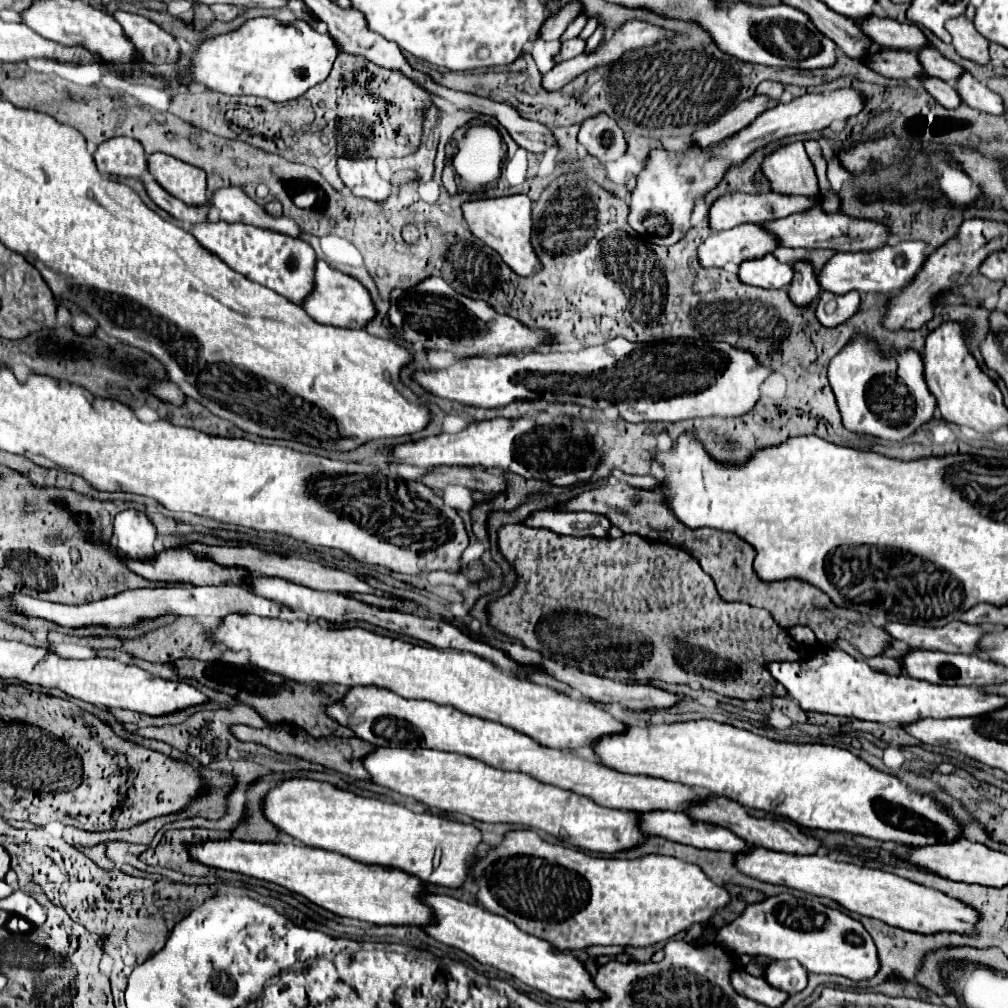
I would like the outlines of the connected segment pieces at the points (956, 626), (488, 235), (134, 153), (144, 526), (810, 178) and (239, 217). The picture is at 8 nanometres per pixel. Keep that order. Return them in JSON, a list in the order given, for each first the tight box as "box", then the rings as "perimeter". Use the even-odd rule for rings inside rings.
[{"box":[886,620,984,654],"perimeter":[[[960,620],[936,628],[920,624],[890,624],[886,626],[886,632],[916,650],[958,654],[976,654],[976,646],[984,636],[984,628],[970,626]]]},{"box":[462,194,542,276],"perimeter":[[[526,194],[504,196],[504,198],[488,198],[488,200],[472,200],[462,206],[464,218],[468,222],[470,232],[480,238],[486,246],[500,254],[500,258],[518,274],[518,276],[532,276],[540,270],[542,262],[532,248],[530,234],[532,234],[532,202]]]},{"box":[94,138,146,178],"perimeter":[[[112,138],[94,152],[96,166],[102,174],[138,178],[146,170],[146,152],[140,142],[132,138]]]},{"box":[114,510,156,560],"perimeter":[[[124,510],[114,518],[114,536],[116,536],[116,546],[128,560],[152,560],[156,556],[154,550],[154,540],[156,540],[156,528],[154,524],[146,518],[144,512],[138,510]]]},{"box":[760,140,820,208],"perimeter":[[[796,140],[780,146],[768,158],[764,158],[760,170],[762,176],[770,182],[770,192],[806,196],[814,200],[814,208],[820,208],[818,178],[802,142]]]},{"box":[212,186,302,238],"perimeter":[[[234,186],[220,188],[218,192],[214,192],[212,204],[218,210],[220,220],[224,222],[244,222],[258,228],[280,232],[290,238],[300,238],[302,234],[300,226],[292,218],[270,216],[262,206],[252,202],[240,188],[234,188]]]}]

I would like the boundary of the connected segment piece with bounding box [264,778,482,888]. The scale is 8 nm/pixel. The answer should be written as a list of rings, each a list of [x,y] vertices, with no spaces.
[[[304,778],[284,780],[276,788],[272,788],[264,802],[264,814],[284,834],[308,846],[340,852],[342,856],[360,860],[364,864],[400,868],[412,876],[418,876],[422,882],[438,884],[446,888],[460,888],[470,878],[470,864],[472,864],[472,858],[478,854],[478,844],[482,842],[482,832],[476,826],[468,826],[452,820],[448,824],[448,820],[434,814],[416,814],[402,804],[390,804],[376,798],[356,796],[328,782],[316,782],[316,780],[304,780]]]

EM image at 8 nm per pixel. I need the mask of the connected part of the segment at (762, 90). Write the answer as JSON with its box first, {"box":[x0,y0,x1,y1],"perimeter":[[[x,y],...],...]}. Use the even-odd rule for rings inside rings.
{"box":[756,80,784,100],"perimeter":[[[772,80],[762,82],[762,84],[758,86],[758,90],[756,90],[756,94],[766,94],[766,96],[772,98],[772,100],[778,100],[778,98],[782,96],[782,92],[784,92],[784,86],[782,86],[780,82],[772,82]]]}

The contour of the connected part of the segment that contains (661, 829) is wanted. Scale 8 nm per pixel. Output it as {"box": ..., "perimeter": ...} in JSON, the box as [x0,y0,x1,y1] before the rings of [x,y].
{"box":[638,812,750,854],"perimeter":[[[648,812],[638,816],[648,834],[662,836],[678,844],[688,844],[704,850],[722,850],[730,854],[746,854],[750,848],[742,838],[734,836],[730,830],[710,822],[694,820],[688,814]]]}

